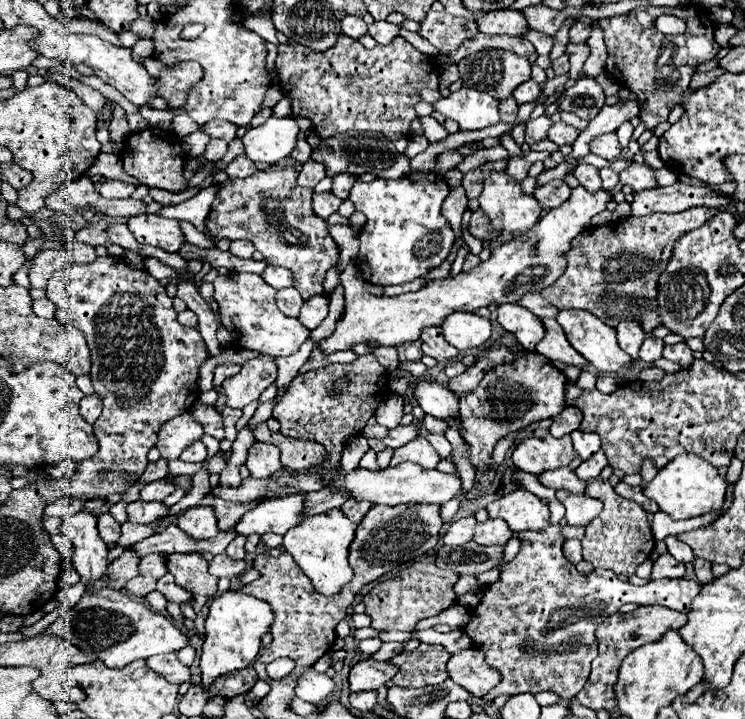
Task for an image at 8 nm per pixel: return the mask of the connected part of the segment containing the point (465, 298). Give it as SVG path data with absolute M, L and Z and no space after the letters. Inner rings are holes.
M577 186L569 200L559 208L549 210L535 228L527 230L523 236L513 238L511 242L497 246L489 260L481 262L469 272L459 272L451 278L431 280L421 290L413 294L401 294L393 298L373 296L363 288L363 278L355 262L351 262L343 274L341 284L345 288L345 310L341 320L337 320L335 332L319 342L319 348L325 354L333 354L337 350L349 350L357 342L375 342L377 346L399 346L405 342L413 342L421 336L423 328L441 326L447 314L453 312L475 312L481 306L491 304L507 304L517 302L527 292L541 292L543 288L551 286L567 266L565 252L569 252L571 240L579 236L589 224L591 218L605 210L605 204L611 200L611 194L601 190L597 194L587 192L583 186ZM529 268L543 268L541 278L521 278L521 272Z

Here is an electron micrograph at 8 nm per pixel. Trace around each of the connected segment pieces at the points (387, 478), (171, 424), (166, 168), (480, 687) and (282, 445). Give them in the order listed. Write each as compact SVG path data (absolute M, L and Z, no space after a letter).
M403 462L395 468L383 468L383 470L365 470L355 468L349 474L335 476L331 480L333 488L345 488L349 492L349 498L353 500L367 500L371 504L445 504L461 490L461 480L457 474L443 474L437 470L419 468L419 464Z
M185 412L163 424L163 428L159 430L157 450L161 452L163 460L173 460L179 458L179 454L201 436L203 426L189 412Z
M145 128L141 132L131 134L127 144L125 144L125 150L121 152L121 162L123 162L123 170L129 176L137 178L145 186L163 188L163 190L169 190L169 192L183 192L183 190L187 190L187 180L183 176L185 146L169 130Z
M467 648L451 656L447 662L447 670L451 680L461 684L475 698L487 696L487 692L501 680L499 672L485 662L483 652L479 652L477 648Z
M259 422L253 428L253 436L257 442L275 444L279 448L283 468L303 470L303 468L317 466L327 458L327 452L321 444L309 442L309 440L293 440L293 438L279 434L279 432L271 432L263 422Z

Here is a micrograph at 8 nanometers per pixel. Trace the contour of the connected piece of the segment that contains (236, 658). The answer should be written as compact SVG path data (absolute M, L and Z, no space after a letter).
M225 592L211 602L211 610L205 622L205 644L201 652L201 672L203 672L203 688L207 690L219 676L237 672L247 668L259 654L261 636L269 632L273 622L271 608L253 596Z

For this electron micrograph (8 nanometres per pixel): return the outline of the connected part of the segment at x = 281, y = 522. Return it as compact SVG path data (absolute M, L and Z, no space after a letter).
M303 494L285 496L279 500L273 498L245 512L243 518L235 524L233 532L243 536L251 536L251 534L263 536L265 532L275 532L283 536L289 528L301 522L299 518L301 510L303 510Z

